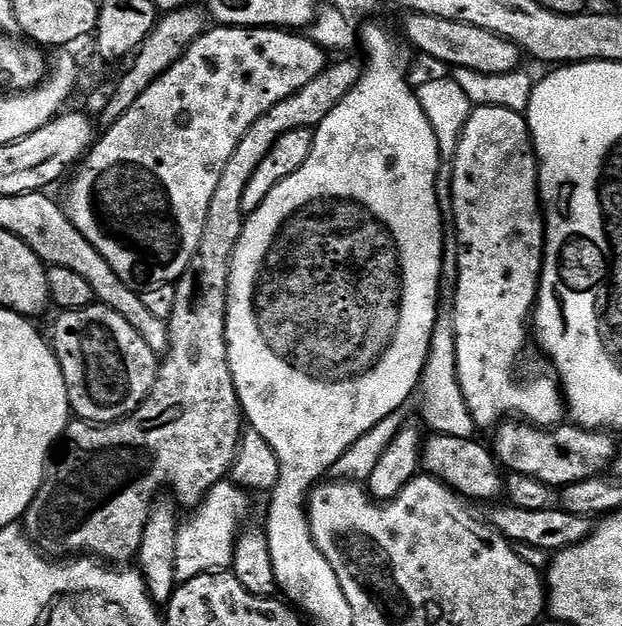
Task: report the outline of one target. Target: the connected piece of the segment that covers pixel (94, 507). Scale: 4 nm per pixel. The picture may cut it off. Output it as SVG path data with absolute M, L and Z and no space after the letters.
M333 60L300 91L294 91L294 95L282 99L282 103L274 103L274 107L270 107L270 111L253 123L250 131L246 131L242 143L238 143L234 155L230 155L230 163L226 163L226 171L222 171L222 179L218 179L218 188L210 198L210 211L206 211L206 227L202 227L198 251L194 251L194 259L190 259L187 271L175 282L176 302L172 316L167 320L168 352L163 354L150 395L131 415L121 421L112 421L109 425L69 420L64 428L64 436L54 446L44 471L42 487L22 518L24 532L41 553L60 559L87 555L104 563L131 562L140 549L142 531L153 505L161 496L160 489L172 485L171 496L181 506L195 507L217 483L229 476L242 436L242 410L234 375L230 371L226 339L232 256L246 220L242 211L242 195L246 192L246 183L250 183L250 175L258 171L258 163L266 159L270 147L274 147L274 143L278 143L286 131L315 130L322 119L326 119L326 115L330 115L330 111L334 111L334 107L338 107L338 103L342 103L350 91L354 91L361 72L361 62Z

